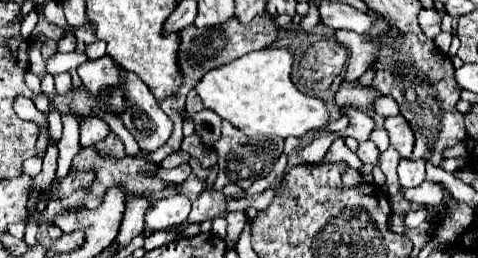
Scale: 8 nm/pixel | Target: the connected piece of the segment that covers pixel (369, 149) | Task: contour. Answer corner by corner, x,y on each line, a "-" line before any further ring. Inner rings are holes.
372,141
360,143
356,155
360,157
362,163
370,163
370,165
378,165
378,159
380,159
380,151
378,151
378,147

